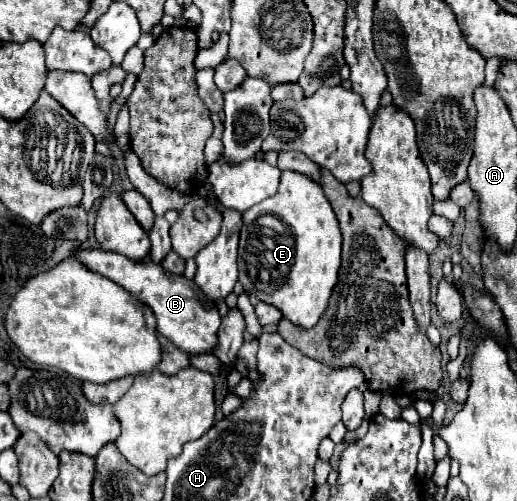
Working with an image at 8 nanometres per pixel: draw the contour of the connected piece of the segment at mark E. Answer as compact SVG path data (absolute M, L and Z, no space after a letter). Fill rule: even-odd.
M282 171L278 193L268 197L266 201L258 203L244 211L244 225L240 231L240 247L238 247L238 271L244 291L256 295L260 301L270 303L282 311L286 319L300 327L314 327L324 313L330 293L338 279L340 269L340 247L342 247L342 233L336 223L336 215L332 205L328 203L320 183L312 181L312 177L300 175L296 171ZM274 215L286 225L286 233L276 233L272 227L260 225L260 217Z

